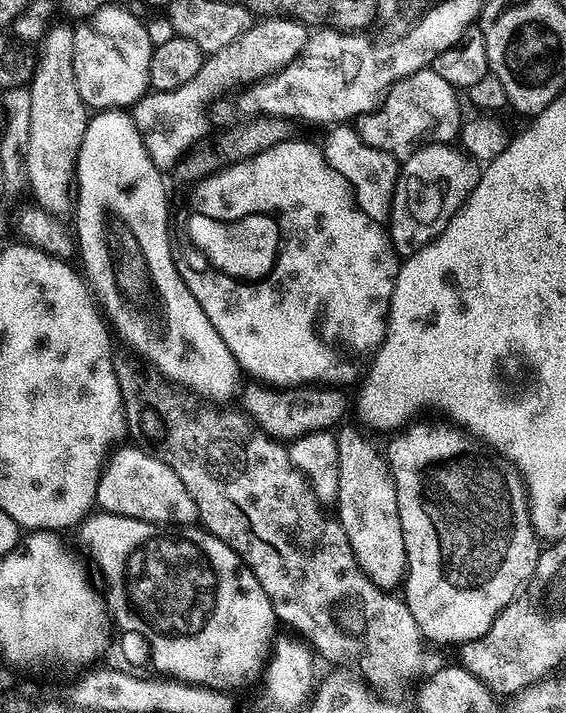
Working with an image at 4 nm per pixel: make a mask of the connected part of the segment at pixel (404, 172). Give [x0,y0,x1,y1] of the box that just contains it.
[386,144,482,258]

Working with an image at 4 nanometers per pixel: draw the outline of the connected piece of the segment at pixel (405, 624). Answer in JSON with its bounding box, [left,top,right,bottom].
[114,359,426,694]

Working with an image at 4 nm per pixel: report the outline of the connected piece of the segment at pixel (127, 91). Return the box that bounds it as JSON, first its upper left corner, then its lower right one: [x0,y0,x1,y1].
[74,8,150,110]

